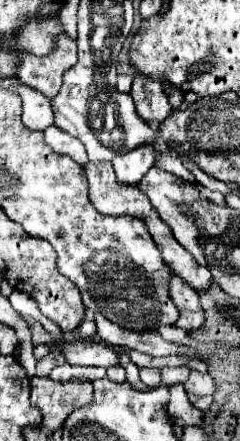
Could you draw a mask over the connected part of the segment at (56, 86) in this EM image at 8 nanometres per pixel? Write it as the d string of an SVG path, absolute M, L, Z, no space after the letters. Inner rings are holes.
M67 33L55 35L53 45L53 51L47 55L35 55L29 51L17 55L17 77L21 83L45 93L49 99L61 89L63 73L77 63L77 43L73 37Z

